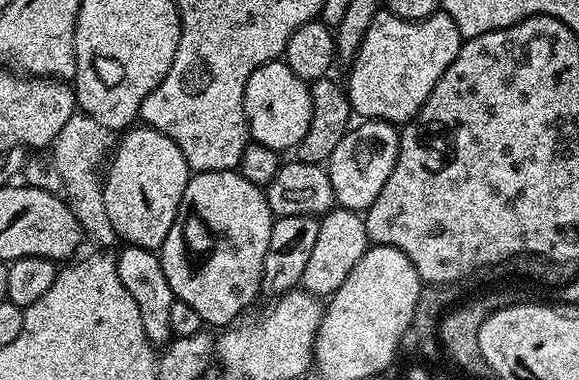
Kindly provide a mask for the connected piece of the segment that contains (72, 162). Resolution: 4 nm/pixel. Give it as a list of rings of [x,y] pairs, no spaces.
[[[76,111],[59,135],[49,146],[48,159],[30,159],[23,166],[22,177],[25,184],[44,189],[50,194],[65,201],[76,219],[82,225],[83,239],[78,248],[77,258],[82,260],[92,255],[109,250],[118,236],[112,227],[108,211],[105,210],[103,193],[100,188],[100,177],[96,175],[98,163],[114,143],[113,132],[102,127],[91,116]]]

